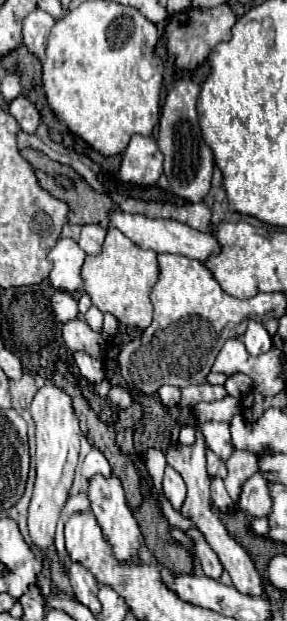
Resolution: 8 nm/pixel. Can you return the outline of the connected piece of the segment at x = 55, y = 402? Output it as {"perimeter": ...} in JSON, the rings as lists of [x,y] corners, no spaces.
{"perimeter":[[[44,384],[36,392],[30,404],[30,414],[36,424],[36,484],[28,510],[28,530],[34,546],[42,554],[46,554],[48,546],[54,542],[54,530],[60,510],[68,500],[74,470],[78,464],[82,430],[72,408],[72,398],[56,384]]]}

